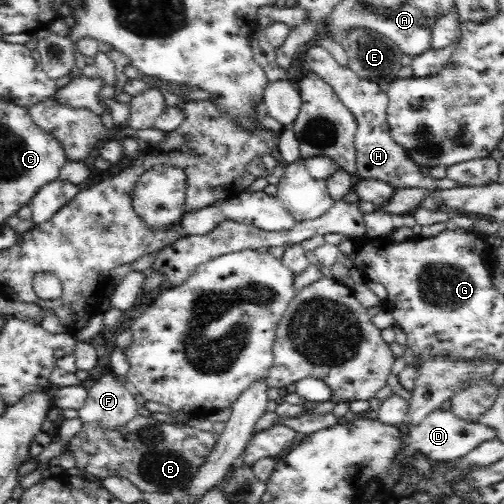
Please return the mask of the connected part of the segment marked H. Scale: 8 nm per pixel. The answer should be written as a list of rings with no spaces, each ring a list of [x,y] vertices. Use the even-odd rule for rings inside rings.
[[[319,45],[308,48],[308,66],[312,73],[326,81],[340,102],[352,113],[357,127],[354,135],[353,145],[355,152],[354,175],[360,180],[372,182],[381,180],[386,184],[400,188],[419,188],[420,190],[446,190],[462,187],[462,183],[454,181],[446,176],[436,179],[432,175],[424,175],[420,171],[420,165],[408,158],[406,149],[392,138],[387,121],[387,94],[378,87],[378,83],[360,79],[350,68],[336,63],[332,55]]]

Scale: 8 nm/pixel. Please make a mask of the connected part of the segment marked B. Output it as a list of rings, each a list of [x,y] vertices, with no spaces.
[[[142,411],[132,420],[128,420],[128,424],[116,430],[106,430],[97,422],[84,422],[80,431],[70,438],[68,446],[75,460],[75,472],[101,481],[110,476],[126,478],[142,493],[177,494],[194,478],[206,457],[214,450],[216,443],[217,435],[211,431],[184,427],[178,422],[158,422],[151,415]]]

